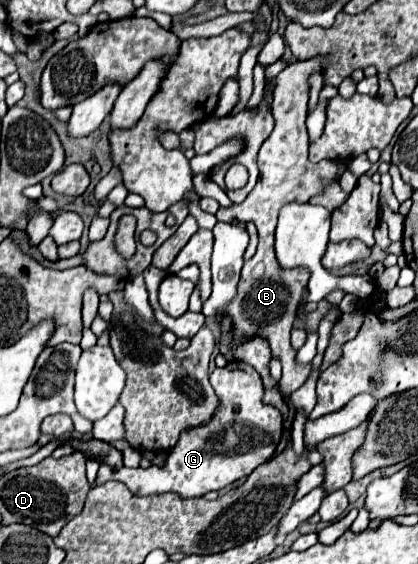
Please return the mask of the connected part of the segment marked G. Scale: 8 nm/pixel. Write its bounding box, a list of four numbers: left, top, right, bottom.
[95,360,283,498]

